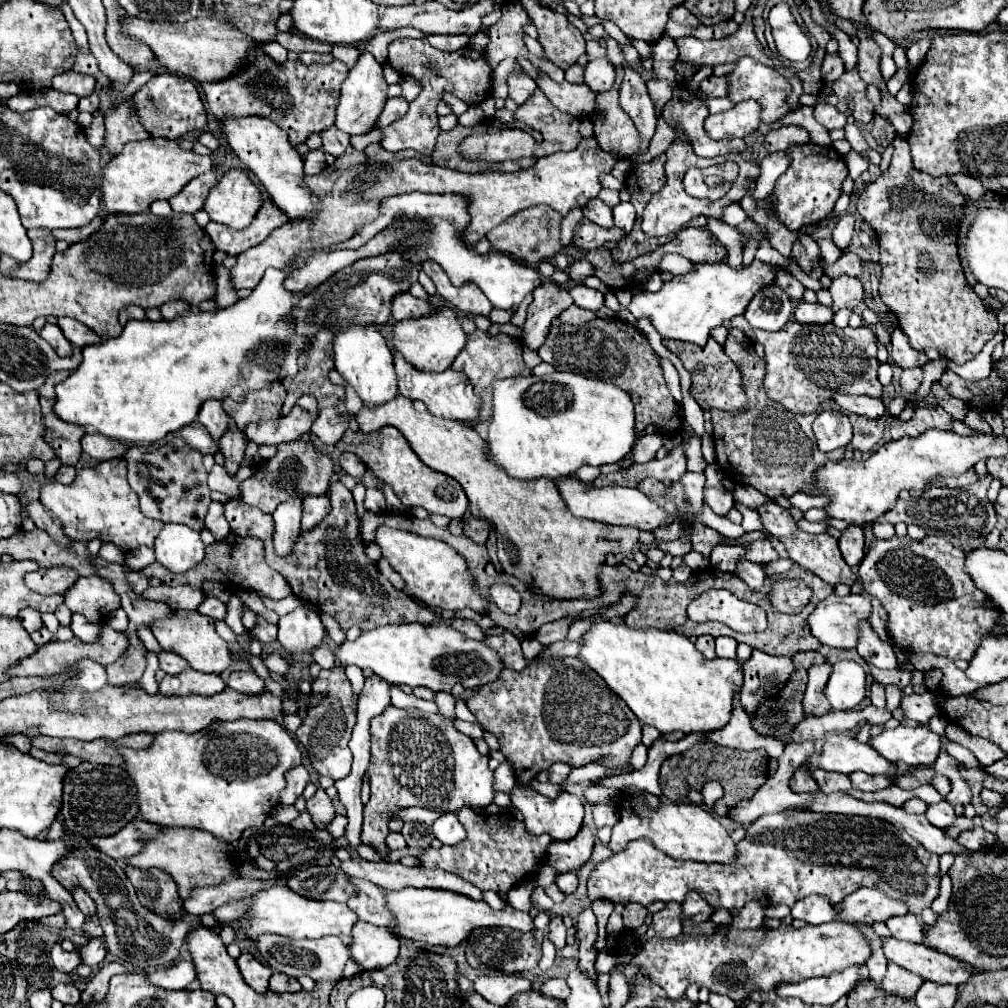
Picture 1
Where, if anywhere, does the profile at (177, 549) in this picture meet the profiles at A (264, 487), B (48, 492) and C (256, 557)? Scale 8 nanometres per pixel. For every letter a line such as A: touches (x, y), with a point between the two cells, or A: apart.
A: apart
B: touches (157, 535)
C: touches (188, 569)

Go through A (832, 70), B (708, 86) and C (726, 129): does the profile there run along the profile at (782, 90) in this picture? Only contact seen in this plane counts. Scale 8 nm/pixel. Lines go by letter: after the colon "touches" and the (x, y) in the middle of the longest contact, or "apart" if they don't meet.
A: apart
B: touches (727, 85)
C: touches (755, 101)

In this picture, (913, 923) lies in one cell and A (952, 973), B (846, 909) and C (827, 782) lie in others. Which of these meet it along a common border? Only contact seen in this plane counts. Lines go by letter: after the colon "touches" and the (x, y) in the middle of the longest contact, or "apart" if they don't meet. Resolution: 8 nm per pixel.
A: touches (907, 941)
B: touches (896, 915)
C: apart

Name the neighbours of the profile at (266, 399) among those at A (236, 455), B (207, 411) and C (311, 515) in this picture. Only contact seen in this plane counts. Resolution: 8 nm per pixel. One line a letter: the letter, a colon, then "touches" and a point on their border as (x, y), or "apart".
A: touches (235, 422)
B: touches (223, 408)
C: apart

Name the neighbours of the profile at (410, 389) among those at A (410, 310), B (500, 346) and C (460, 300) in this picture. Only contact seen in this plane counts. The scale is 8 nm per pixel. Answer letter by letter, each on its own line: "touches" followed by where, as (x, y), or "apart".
A: apart
B: touches (472, 388)
C: apart

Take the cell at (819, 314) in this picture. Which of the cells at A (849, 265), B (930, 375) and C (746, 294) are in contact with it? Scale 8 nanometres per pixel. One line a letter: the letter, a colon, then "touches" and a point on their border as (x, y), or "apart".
A: apart
B: apart
C: apart

